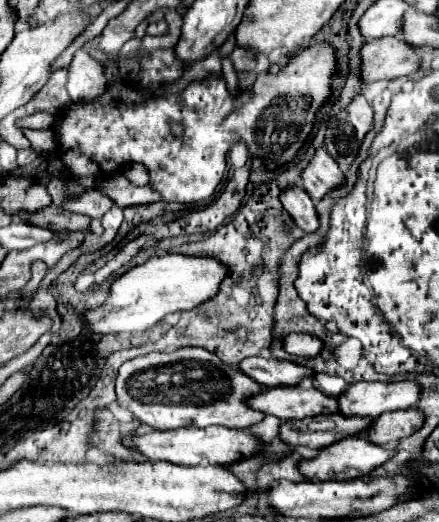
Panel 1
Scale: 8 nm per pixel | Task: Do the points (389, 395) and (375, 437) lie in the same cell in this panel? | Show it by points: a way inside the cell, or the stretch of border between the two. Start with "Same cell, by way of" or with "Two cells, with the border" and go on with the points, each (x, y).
Two cells, with the border (373, 420), (380, 418), (380, 415), (383, 415), (384, 413), (390, 411), (408, 410), (416, 406)

